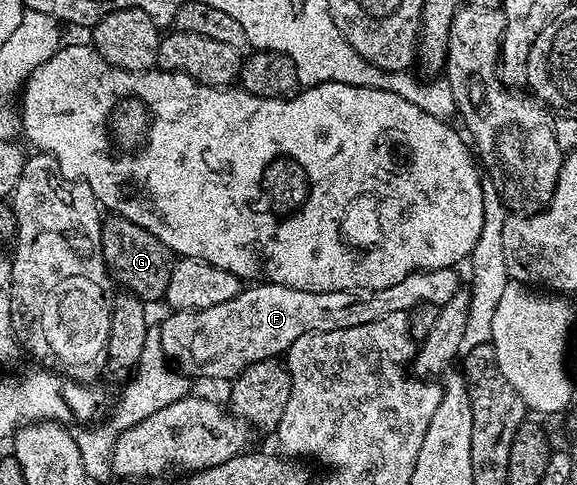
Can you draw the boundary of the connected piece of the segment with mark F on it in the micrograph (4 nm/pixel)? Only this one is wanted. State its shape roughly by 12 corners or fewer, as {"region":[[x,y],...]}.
{"region":[[457,269],[388,288],[304,292],[250,284],[167,313],[167,359],[233,380],[300,336],[441,308]]}

